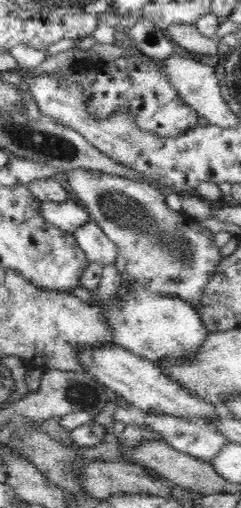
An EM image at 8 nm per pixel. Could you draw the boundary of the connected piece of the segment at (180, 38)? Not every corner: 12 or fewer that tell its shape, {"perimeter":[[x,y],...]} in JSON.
{"perimeter":[[171,24],[165,31],[189,53],[214,56],[216,39],[195,24]]}

